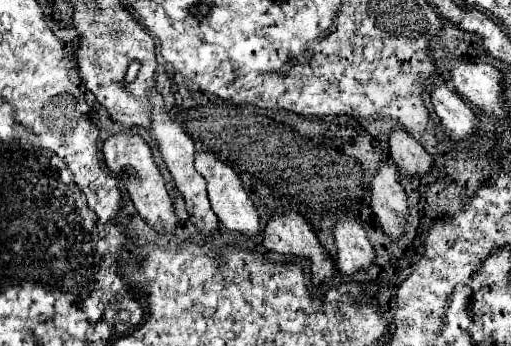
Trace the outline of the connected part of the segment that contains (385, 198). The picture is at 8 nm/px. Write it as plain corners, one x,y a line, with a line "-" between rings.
381,162
371,180
371,210
381,224
383,232
391,238
403,234
403,224
407,218
407,196
399,184
397,166

